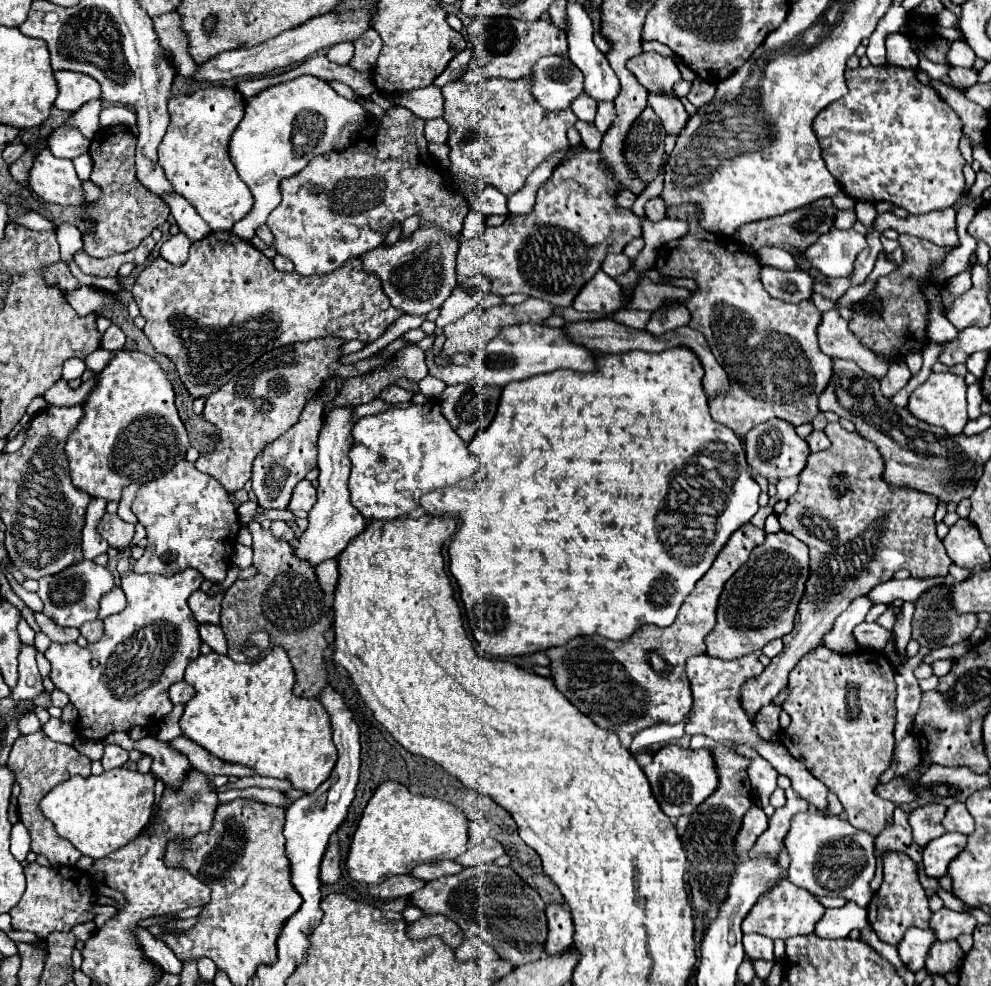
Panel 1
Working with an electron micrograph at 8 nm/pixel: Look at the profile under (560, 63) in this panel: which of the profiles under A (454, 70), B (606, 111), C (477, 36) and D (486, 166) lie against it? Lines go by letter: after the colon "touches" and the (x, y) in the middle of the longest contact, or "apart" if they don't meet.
A: apart
B: apart
C: touches (542, 58)
D: touches (539, 103)

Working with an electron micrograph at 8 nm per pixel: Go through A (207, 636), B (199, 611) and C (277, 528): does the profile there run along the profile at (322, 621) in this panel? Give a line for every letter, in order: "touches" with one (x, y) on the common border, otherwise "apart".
A: touches (225, 638)
B: touches (220, 608)
C: touches (277, 537)

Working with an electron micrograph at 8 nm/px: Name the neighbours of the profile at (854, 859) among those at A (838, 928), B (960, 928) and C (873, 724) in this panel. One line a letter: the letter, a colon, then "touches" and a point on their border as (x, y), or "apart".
A: touches (856, 904)
B: apart
C: touches (857, 827)

